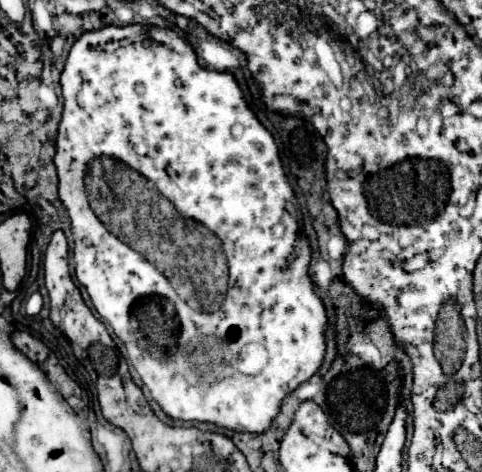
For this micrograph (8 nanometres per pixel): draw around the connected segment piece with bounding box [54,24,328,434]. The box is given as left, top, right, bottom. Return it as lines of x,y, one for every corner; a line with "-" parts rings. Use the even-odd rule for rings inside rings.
108,24
108,26
98,28
98,30
88,30
74,42
74,46
72,46
68,58
66,58
66,66
62,70
62,76
60,76
60,86
62,86
62,96
64,96
64,110
62,110
62,120
60,120
60,126
58,126
54,166
56,166
56,172
58,172
58,180
60,180
58,182
58,196
60,196
62,204
66,206
70,222
72,222
76,280
86,288
96,312
112,326
114,334
126,344
130,362
136,368
140,380
150,390
150,396
156,400
156,404
172,420
208,422
208,424
216,424
220,428
228,428
228,430
234,430
234,432
262,434
272,426
274,418
280,414
280,406
282,406
284,398
288,394
292,394
302,382
306,382
310,376
314,376
320,370
320,366
324,362
324,354
326,354
326,334
324,332
326,332
326,326
328,326
328,314
326,314
326,308
324,308
320,296
316,294
314,282
310,280
310,274
308,274
312,252
308,252
308,250
298,252
296,250
296,244
302,236
302,228
300,228
298,218
288,210
290,198
292,198
292,202
296,202
296,196
294,196
292,184
288,182
288,178
284,174
274,136
262,126
262,122
256,118
256,114
248,108
248,104
244,100
244,94
238,88
236,78
230,72
216,72
216,70
208,70
208,68
200,66
198,58
196,58
196,52
194,52
190,42
186,42
184,52
176,52
168,44
162,44
162,42
156,42
156,40
154,40
154,44
144,46
142,40
146,36
148,36
148,30
142,24
128,24
128,26
-
100,154
114,156
114,158
122,160
124,164
128,164
132,170
146,176
160,190
160,194
166,196
176,206
176,210
182,218
190,218
190,220
200,222
202,226
206,226
210,232
214,232
220,238
224,254
228,258
228,268
230,268
230,282
228,282
226,298
224,298
224,304
222,304
222,312
206,314
206,312
192,310
184,300
178,298
178,294
170,286
168,278
152,262
148,262
140,252
134,252
128,244
124,244
116,236
112,236
104,228
104,224
94,216
94,212
90,210
88,200
84,196
84,168
92,158
96,158
-
250,342
262,344
268,352
268,364
264,366
266,370
256,374
256,376
244,376
242,372
236,370
238,368
236,366
238,352
242,350
242,346
246,346

